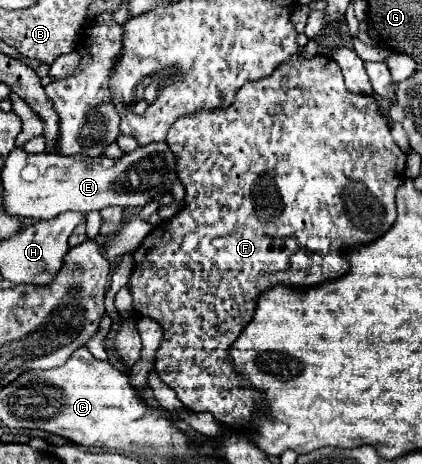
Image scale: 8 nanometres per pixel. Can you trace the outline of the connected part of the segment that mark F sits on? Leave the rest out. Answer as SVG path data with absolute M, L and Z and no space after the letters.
M294 55L284 67L278 67L268 79L260 79L256 83L246 83L238 95L234 105L220 111L202 111L200 115L188 115L184 119L178 119L166 137L168 147L172 149L176 157L176 173L186 189L186 205L178 215L174 215L168 221L162 221L152 229L148 239L134 251L134 271L128 281L128 289L132 293L132 307L138 317L150 317L160 323L164 331L164 339L156 353L156 373L158 377L176 391L178 399L184 403L190 411L208 411L214 415L214 419L238 433L252 433L254 423L250 421L252 415L266 409L264 395L256 391L232 365L232 359L228 357L228 349L240 337L244 327L252 321L254 309L258 299L272 289L274 285L288 285L294 289L308 289L322 285L330 279L338 279L344 275L344 271L350 271L348 259L344 259L344 251L356 245L370 245L374 239L380 239L396 221L396 203L394 195L400 183L404 181L404 169L406 169L406 155L396 145L390 133L388 119L380 113L378 103L370 95L360 95L348 91L344 85L342 71L336 61L330 57L312 57L312 59L300 59Z

